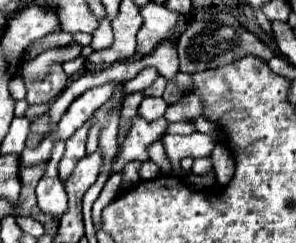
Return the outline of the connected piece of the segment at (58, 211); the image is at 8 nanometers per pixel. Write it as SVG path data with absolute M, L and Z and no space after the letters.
M57 142L53 148L51 160L47 162L45 174L37 184L37 204L39 204L41 212L53 214L55 218L61 218L65 214L65 208L67 208L67 194L57 178L59 160L63 156L63 150L65 150L65 142Z

